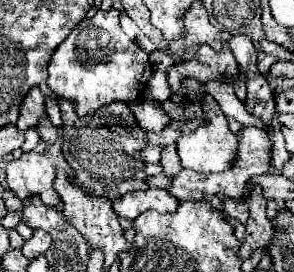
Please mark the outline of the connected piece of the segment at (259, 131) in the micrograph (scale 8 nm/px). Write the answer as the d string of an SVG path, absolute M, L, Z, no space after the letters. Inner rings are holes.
M250 126L250 128L240 128L238 132L238 148L236 148L236 158L232 162L232 166L220 174L200 174L200 172L194 172L194 170L188 170L188 168L182 168L178 172L178 176L170 178L172 184L168 188L168 192L178 198L180 202L182 200L202 200L206 198L208 194L210 196L228 196L228 198L240 198L246 190L246 182L258 174L266 174L268 172L268 166L270 166L270 148L272 148L272 142L270 142L270 136L264 128L256 128L256 126Z

